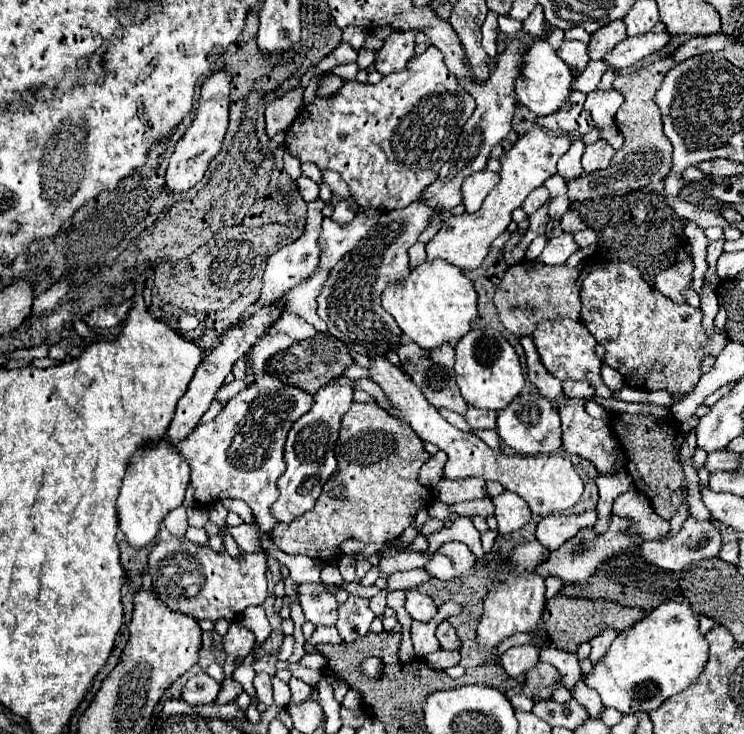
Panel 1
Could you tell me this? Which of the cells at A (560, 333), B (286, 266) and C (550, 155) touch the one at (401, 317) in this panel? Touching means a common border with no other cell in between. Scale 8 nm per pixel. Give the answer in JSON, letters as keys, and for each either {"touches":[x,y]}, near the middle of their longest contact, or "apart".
{"A":"apart","B":"apart","C":{"touches":[446,261]}}

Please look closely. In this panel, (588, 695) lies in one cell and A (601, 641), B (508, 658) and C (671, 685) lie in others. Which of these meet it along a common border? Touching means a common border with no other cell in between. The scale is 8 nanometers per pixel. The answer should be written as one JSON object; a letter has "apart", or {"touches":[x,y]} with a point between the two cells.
{"A":"apart","B":"apart","C":{"touches":[594,690]}}

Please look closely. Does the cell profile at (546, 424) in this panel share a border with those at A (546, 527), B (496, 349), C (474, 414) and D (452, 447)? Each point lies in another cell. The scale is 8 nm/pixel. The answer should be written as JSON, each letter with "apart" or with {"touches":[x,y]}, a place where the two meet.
{"A":"apart","B":{"touches":[509,403]},"C":{"touches":[496,419]},"D":{"touches":[534,455]}}

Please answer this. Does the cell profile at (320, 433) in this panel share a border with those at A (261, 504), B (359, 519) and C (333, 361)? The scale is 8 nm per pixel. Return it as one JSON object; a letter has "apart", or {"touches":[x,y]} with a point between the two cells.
{"A":{"touches":[284,460]},"B":{"touches":[332,472]},"C":{"touches":[321,387]}}

